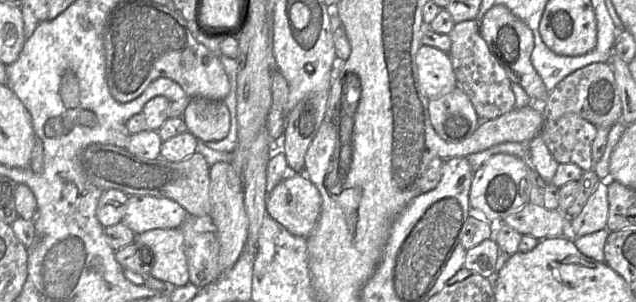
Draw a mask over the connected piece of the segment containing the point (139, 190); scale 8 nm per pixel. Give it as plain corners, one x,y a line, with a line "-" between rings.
91,143
79,152
79,161
88,181
103,191
117,189
129,197
167,198
181,205
188,215
210,216
210,166
198,152
179,162
171,162
161,156
155,159
140,158
126,148
111,143

